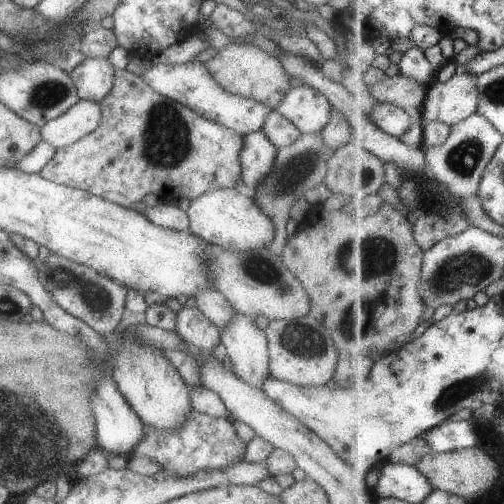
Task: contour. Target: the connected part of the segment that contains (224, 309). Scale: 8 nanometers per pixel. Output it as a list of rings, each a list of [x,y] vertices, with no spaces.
[[[203,288],[197,294],[193,294],[193,298],[195,307],[205,318],[209,318],[213,322],[213,326],[217,326],[219,332],[221,332],[223,324],[227,324],[231,320],[231,316],[236,314],[229,306],[229,302],[217,290]]]

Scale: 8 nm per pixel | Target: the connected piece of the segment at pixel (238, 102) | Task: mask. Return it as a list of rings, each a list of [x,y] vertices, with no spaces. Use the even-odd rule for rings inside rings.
[[[195,59],[185,64],[151,64],[139,74],[139,78],[154,92],[183,104],[186,108],[191,108],[196,114],[201,114],[206,119],[233,130],[240,137],[261,130],[271,110],[265,104],[225,92],[209,76],[207,68]]]

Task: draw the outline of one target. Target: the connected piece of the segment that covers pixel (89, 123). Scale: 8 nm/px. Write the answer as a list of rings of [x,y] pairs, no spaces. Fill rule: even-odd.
[[[78,100],[69,110],[47,122],[40,130],[43,142],[54,149],[75,144],[99,125],[97,101]]]

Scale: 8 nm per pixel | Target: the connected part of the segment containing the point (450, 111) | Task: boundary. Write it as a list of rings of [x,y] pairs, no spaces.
[[[457,65],[455,74],[448,81],[444,83],[433,81],[430,84],[419,118],[422,123],[440,120],[451,126],[456,125],[478,112],[479,95],[478,76],[468,73],[465,65]]]

